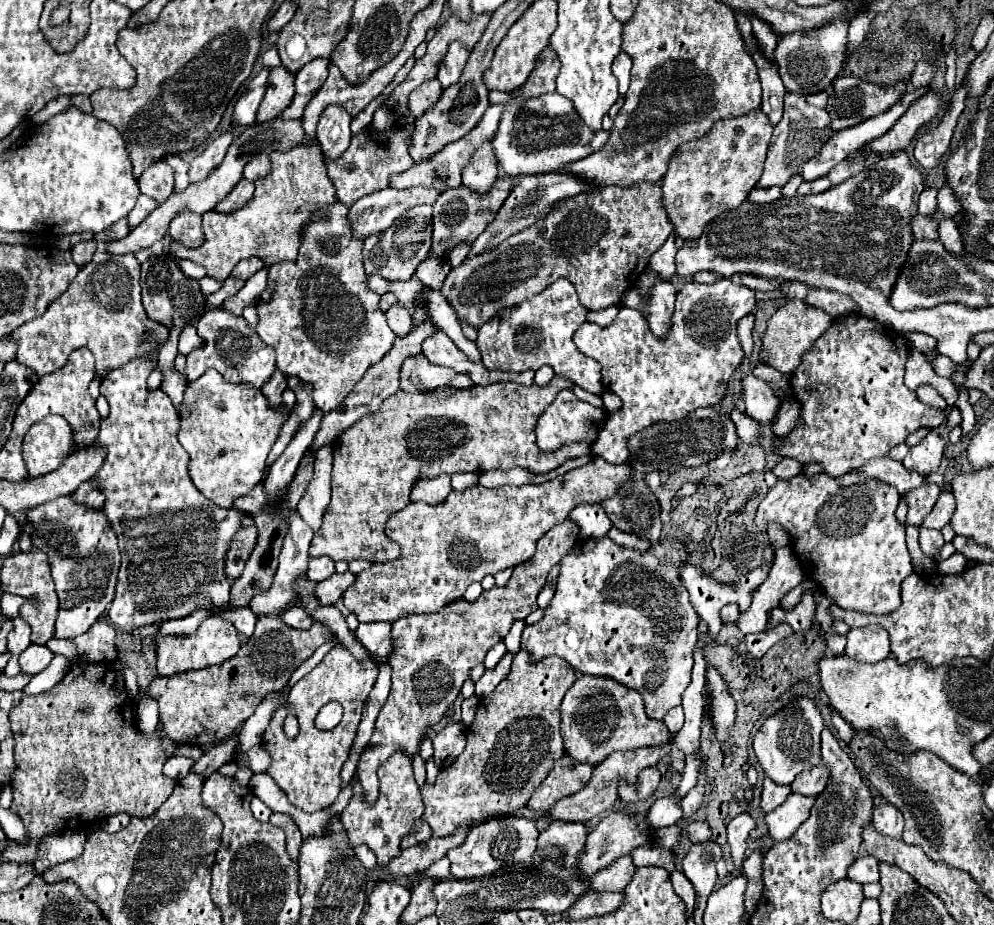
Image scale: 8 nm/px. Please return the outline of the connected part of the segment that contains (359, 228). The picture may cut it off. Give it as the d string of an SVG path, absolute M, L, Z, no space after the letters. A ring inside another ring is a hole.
M413 187L413 189L383 189L379 193L371 193L371 197L361 197L359 201L355 201L355 205L349 207L349 221L353 227L353 233L357 237L369 237L375 233L385 231L399 215L403 215L405 211L409 211L415 205L433 205L437 201L437 197L441 195L441 191L437 187Z

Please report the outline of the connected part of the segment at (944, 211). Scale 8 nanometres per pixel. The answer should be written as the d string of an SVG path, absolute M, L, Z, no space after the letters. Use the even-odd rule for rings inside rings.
M941 187L939 189L939 197L937 197L937 213L931 217L933 221L941 221L941 217L955 217L955 213L959 211L959 205L955 205L955 197L951 197L951 189Z

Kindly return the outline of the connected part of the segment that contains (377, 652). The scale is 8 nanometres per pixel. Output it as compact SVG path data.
M359 623L355 637L373 657L389 657L393 651L391 623Z

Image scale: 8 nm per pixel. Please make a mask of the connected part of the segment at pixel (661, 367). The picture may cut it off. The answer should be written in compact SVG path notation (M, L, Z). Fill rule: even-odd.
M719 278L713 285L705 283L685 283L677 295L675 313L671 317L671 333L659 339L651 333L647 322L642 322L642 314L628 307L621 307L615 321L607 327L593 323L583 323L575 333L575 345L593 357L601 365L603 385L621 397L623 407L609 415L603 431L591 447L591 453L603 457L613 465L621 465L627 459L627 437L645 429L657 421L677 421L697 407L719 405L727 397L727 381L733 371L743 361L743 349L737 339L737 321L749 315L755 307L755 291L743 287L731 279Z

